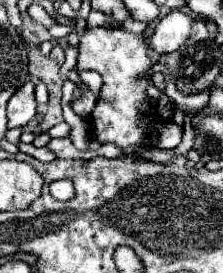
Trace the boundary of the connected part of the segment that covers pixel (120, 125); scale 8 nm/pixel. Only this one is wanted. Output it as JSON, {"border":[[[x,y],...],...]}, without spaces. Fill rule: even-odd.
{"border":[[[96,26],[88,28],[80,36],[80,54],[76,70],[96,70],[104,80],[100,100],[92,112],[92,128],[96,128],[96,140],[102,144],[114,142],[122,148],[136,146],[136,158],[140,158],[138,152],[144,148],[146,142],[146,130],[136,126],[136,118],[142,118],[138,106],[146,100],[146,88],[152,84],[150,78],[138,80],[138,76],[144,74],[148,68],[152,68],[152,60],[148,56],[148,44],[140,34]]]}

